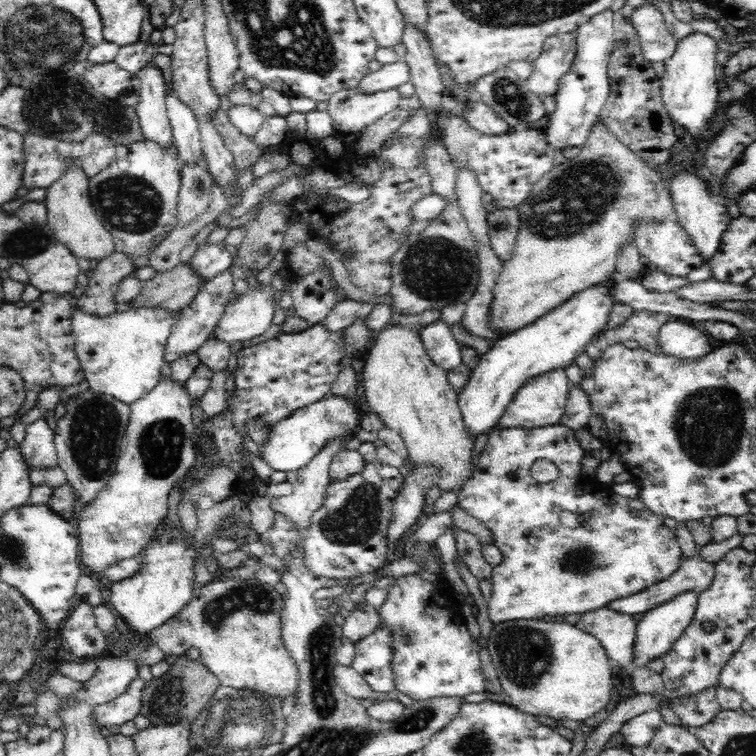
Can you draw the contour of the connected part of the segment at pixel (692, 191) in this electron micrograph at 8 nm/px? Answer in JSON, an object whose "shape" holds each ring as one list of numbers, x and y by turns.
{"shape":[[682,170,668,180,670,183,671,198,675,204,676,220,686,235,694,242,694,247,698,249,699,255,707,262,710,256,720,247,722,236,728,230,729,224,733,219,728,214,726,206,720,203,720,200,712,193,708,193,706,182,686,170]]}

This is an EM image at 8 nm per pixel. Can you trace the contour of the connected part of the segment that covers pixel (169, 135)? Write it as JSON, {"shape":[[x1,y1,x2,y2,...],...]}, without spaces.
{"shape":[[150,62,136,73,141,94,135,110,144,137,162,147,172,147,175,141,165,102,167,92,162,71]]}

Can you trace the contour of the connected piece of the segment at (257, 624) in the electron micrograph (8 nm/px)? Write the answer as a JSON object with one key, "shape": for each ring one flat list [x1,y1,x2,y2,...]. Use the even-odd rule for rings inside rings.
{"shape":[[256,578,214,580,202,588,195,588,188,605,164,625,152,630,148,637,174,658,196,651,222,686,281,698,288,709,298,690,298,666,282,639,283,603,275,586]]}

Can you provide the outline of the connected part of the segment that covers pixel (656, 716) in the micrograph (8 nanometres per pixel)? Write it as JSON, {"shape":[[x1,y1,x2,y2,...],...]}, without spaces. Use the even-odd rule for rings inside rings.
{"shape":[[649,711,646,715,641,715,631,720,620,728,625,742,630,746,641,746,645,748,650,739,655,735,657,728,663,724,662,714,658,711]]}

